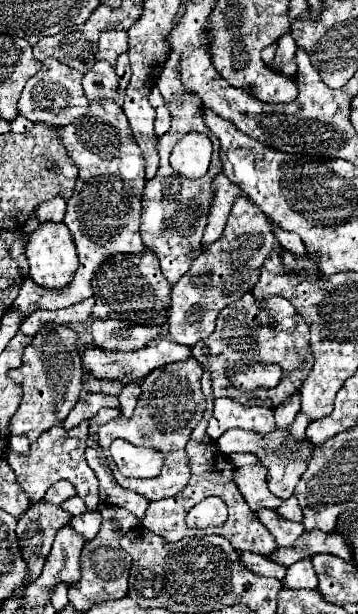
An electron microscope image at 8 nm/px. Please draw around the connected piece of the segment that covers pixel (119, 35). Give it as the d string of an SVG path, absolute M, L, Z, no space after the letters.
M105 30L99 38L99 50L97 50L97 60L107 60L109 64L115 64L115 58L127 52L127 32L123 30Z

